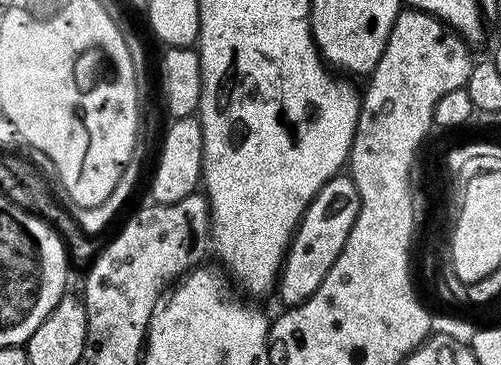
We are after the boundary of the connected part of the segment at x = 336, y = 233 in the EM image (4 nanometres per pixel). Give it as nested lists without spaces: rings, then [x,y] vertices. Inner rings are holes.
[[[351,175],[335,176],[310,202],[310,206],[302,214],[300,224],[292,236],[292,244],[284,256],[284,267],[278,277],[278,293],[286,302],[295,306],[322,286],[322,278],[330,274],[330,266],[338,262],[338,254],[342,254],[342,246],[346,246],[346,238],[350,238],[350,230],[358,218],[360,195],[358,186],[354,186]]]

